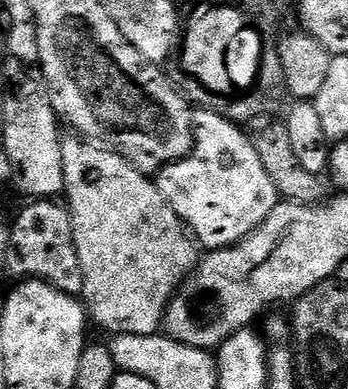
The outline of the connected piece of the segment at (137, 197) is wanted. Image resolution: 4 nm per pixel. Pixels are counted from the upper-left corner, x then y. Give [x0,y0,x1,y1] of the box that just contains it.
[61,137,199,336]

